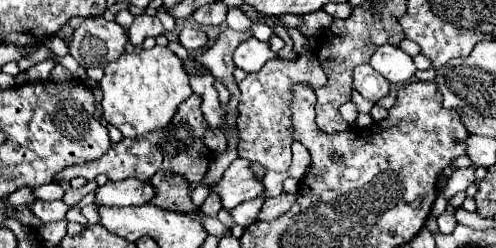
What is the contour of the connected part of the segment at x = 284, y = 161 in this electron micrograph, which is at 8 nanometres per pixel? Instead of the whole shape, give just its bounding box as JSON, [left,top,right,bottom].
[238,53,326,171]

